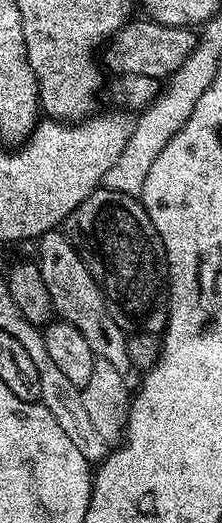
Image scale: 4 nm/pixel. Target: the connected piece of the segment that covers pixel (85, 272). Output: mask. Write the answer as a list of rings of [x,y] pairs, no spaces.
[[[66,232],[44,233],[38,238],[37,245],[40,257],[37,264],[41,271],[41,279],[45,279],[45,287],[49,287],[49,295],[56,314],[73,327],[77,327],[81,335],[85,335],[85,340],[89,342],[89,347],[98,360],[113,363],[115,370],[121,371],[123,377],[130,378],[133,366],[127,350],[128,334],[123,326],[111,318],[107,298],[93,279],[89,267],[79,258],[79,252],[71,246],[71,240],[67,238]]]

